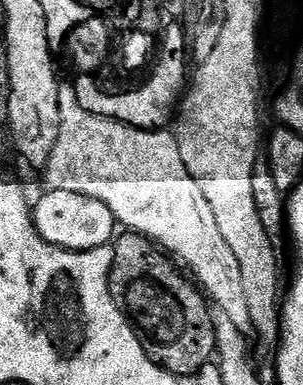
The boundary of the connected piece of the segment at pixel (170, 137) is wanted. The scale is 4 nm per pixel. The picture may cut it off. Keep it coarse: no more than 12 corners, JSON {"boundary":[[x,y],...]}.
{"boundary":[[59,83],[52,190],[99,198],[254,335],[243,274],[172,131]]}

